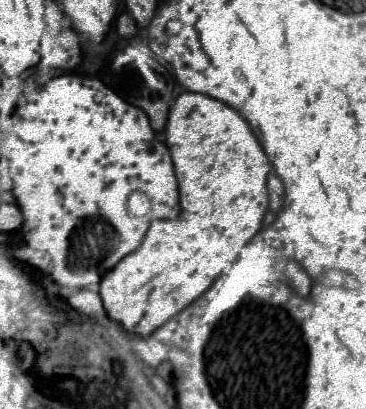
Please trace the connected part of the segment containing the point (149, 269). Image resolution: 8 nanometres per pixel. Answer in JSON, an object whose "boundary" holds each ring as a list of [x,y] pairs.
{"boundary":[[[182,93],[168,115],[166,145],[178,177],[182,215],[178,221],[154,221],[142,245],[126,255],[100,281],[100,295],[108,317],[120,323],[126,331],[144,337],[162,327],[212,285],[212,279],[218,277],[228,259],[236,259],[226,255],[236,253],[236,249],[244,247],[260,231],[264,213],[268,211],[266,177],[270,173],[270,161],[246,119],[230,105],[202,93]]]}

